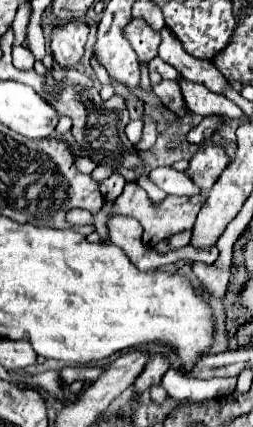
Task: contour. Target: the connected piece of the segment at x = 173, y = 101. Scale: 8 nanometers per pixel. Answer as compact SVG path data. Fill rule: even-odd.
M162 80L152 86L152 91L160 98L162 103L173 111L179 118L186 116L186 107L179 86L175 81Z

